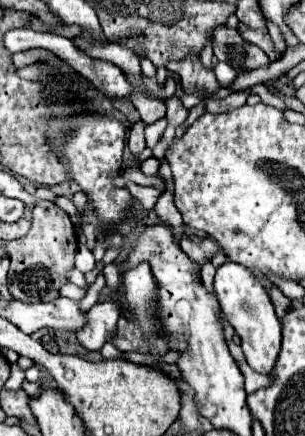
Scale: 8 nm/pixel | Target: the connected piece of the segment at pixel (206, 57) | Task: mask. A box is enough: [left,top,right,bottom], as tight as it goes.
[200,32,213,69]

